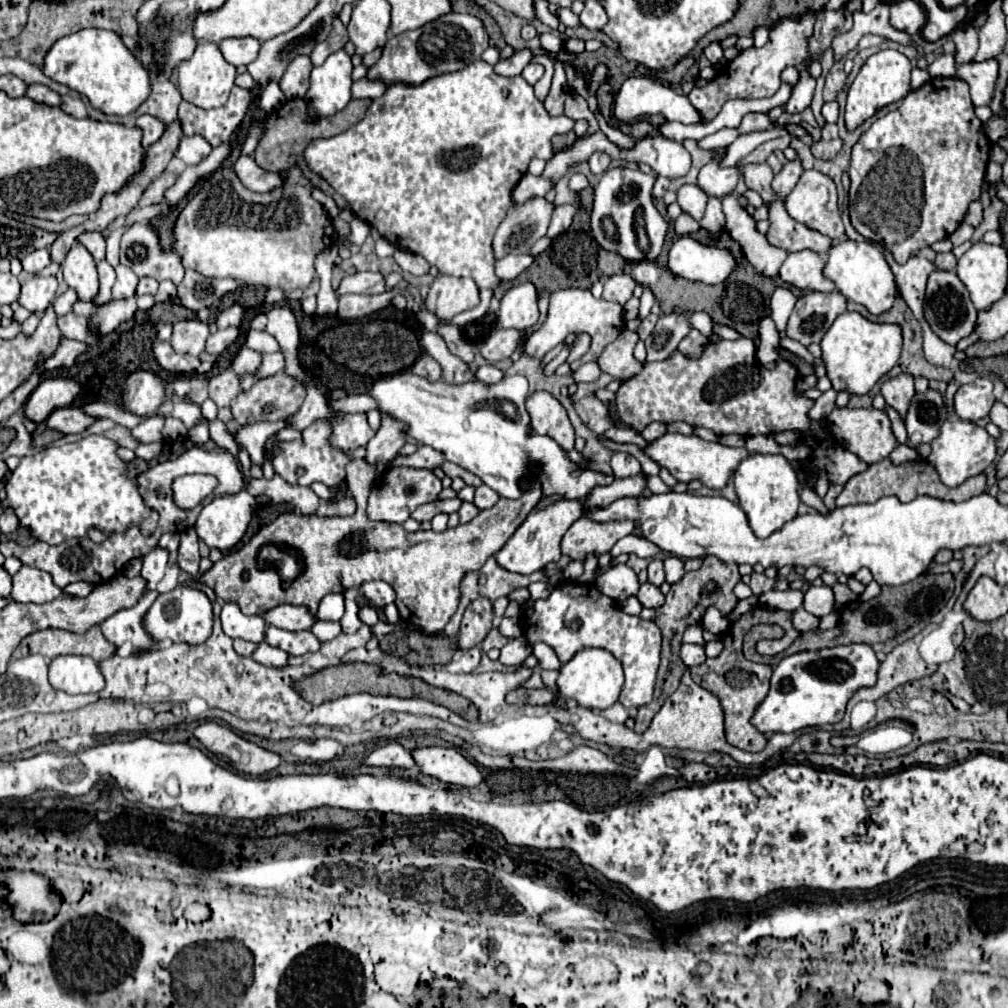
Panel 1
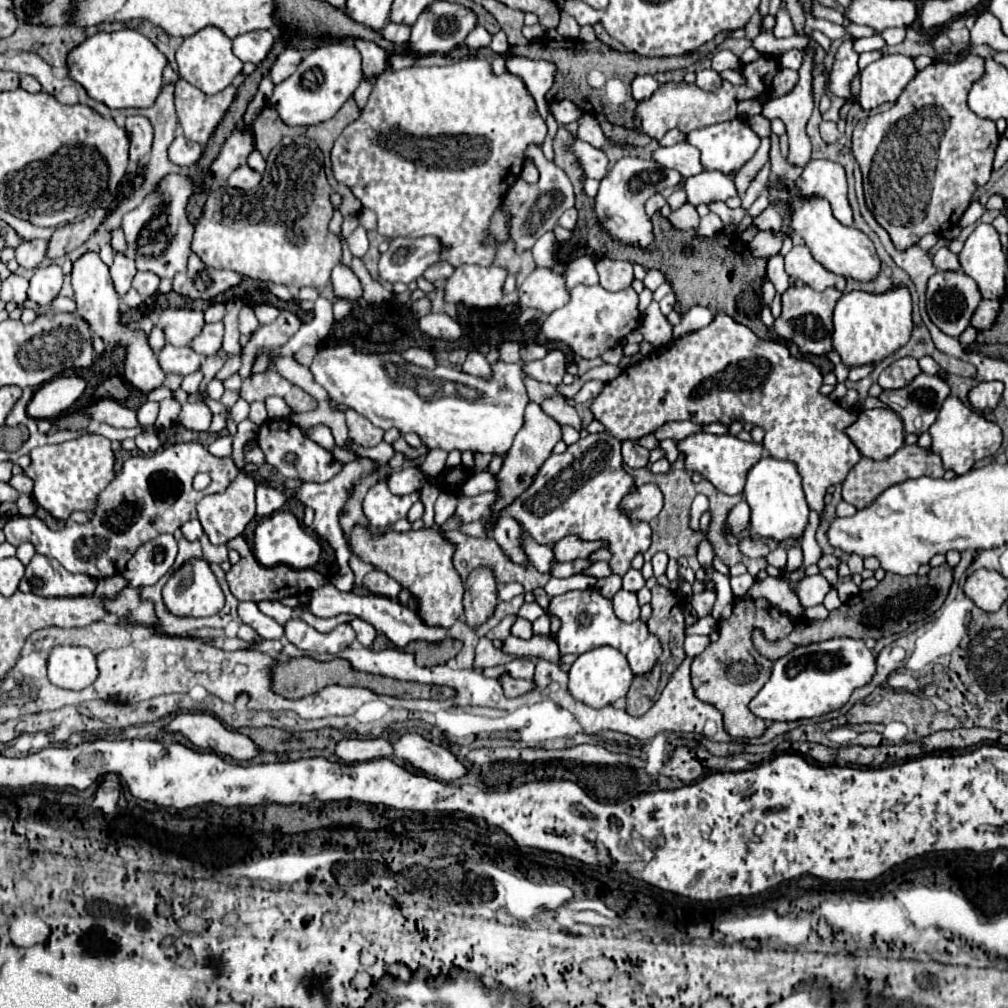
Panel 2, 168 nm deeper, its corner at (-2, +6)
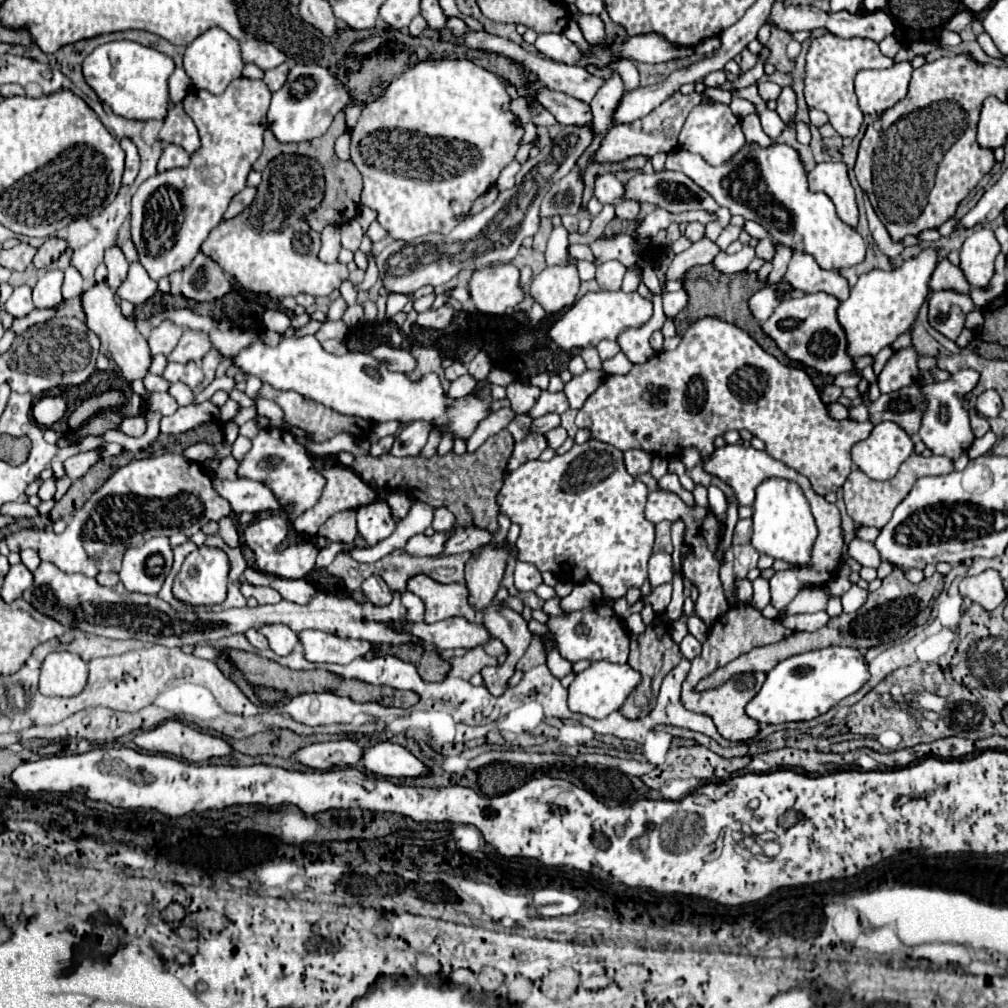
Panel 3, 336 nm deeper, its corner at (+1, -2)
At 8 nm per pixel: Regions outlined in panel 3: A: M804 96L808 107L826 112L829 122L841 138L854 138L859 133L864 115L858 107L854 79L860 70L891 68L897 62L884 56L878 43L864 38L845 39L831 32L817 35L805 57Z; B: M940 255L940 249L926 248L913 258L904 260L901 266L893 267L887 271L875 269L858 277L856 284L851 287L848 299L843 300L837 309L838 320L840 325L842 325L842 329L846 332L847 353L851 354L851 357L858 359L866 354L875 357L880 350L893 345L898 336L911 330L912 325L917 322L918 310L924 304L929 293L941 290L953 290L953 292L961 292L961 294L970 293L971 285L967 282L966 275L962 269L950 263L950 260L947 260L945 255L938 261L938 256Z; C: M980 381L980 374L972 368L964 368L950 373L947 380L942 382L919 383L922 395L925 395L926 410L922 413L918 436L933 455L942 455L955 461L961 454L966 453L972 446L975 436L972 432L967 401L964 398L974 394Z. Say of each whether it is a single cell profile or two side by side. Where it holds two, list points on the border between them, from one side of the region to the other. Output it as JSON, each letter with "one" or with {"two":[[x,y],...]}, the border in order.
{"A":"one","B":{"two":[[938,261],[929,277],[928,289],[931,292]]},"C":"one"}

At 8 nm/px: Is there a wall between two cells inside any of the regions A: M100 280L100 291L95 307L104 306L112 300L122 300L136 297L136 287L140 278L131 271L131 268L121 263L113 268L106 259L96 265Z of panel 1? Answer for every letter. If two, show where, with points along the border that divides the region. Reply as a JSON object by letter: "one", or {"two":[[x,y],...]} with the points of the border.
{"A":{"two":[[114,268],[115,278],[110,287],[112,298]]}}

